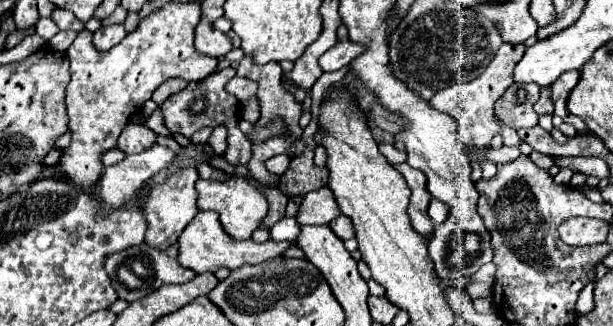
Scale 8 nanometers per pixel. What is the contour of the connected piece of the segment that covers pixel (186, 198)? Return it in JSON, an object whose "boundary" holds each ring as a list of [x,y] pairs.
{"boundary":[[[189,167],[189,169],[183,169],[183,171],[175,173],[175,175],[171,175],[163,185],[153,185],[153,189],[143,199],[143,213],[147,217],[145,243],[149,243],[151,247],[167,249],[171,243],[177,241],[181,231],[187,227],[187,223],[199,211],[199,207],[197,207],[197,191],[195,191],[195,181],[197,179],[199,179],[197,171],[193,167]]]}

